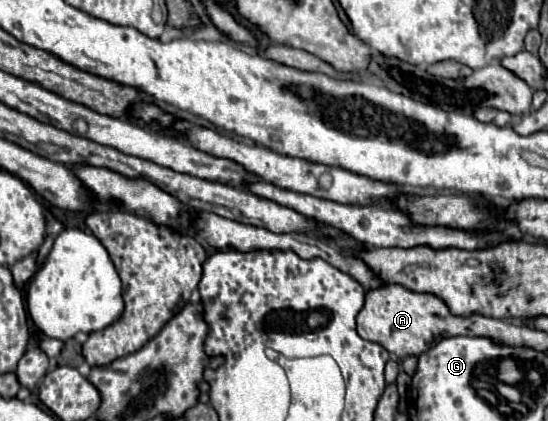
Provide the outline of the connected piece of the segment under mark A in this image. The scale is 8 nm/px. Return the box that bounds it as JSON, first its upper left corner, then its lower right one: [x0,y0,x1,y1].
[357,284,451,360]

